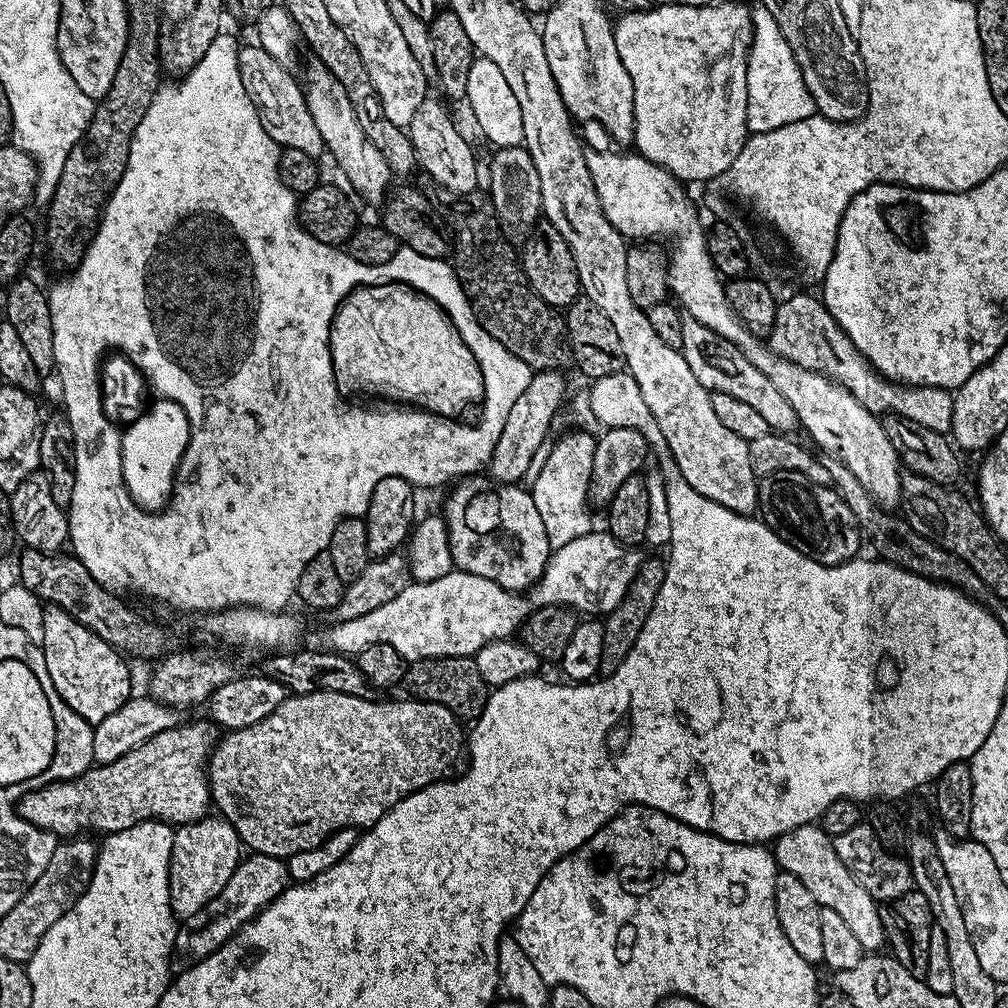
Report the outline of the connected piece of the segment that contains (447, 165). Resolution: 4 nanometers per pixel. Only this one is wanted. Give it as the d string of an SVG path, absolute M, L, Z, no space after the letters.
M435 98L424 100L422 106L418 106L414 119L408 123L406 131L416 151L417 165L423 171L428 172L430 178L434 178L434 182L446 186L446 190L451 192L477 191L476 156L472 153L467 138L456 129L451 114L444 109L445 101L440 100L435 100Z

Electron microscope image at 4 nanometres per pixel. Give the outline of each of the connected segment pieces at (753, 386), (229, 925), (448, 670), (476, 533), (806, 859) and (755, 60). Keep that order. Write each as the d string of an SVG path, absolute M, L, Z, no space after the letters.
M684 314L680 348L686 362L690 362L690 370L694 370L694 378L698 378L698 382L702 382L702 386L709 392L730 394L730 398L738 398L738 402L754 406L754 410L762 414L766 426L773 432L792 434L797 431L794 406L790 406L790 402L782 398L778 386L774 386L774 382L770 382L770 378L766 378L766 374L762 374L762 370L758 370L758 366L754 366L754 362L750 362L750 358L746 358L746 354L742 354L738 346L734 346L734 342L722 338L714 330L702 326L702 322Z
M257 852L245 855L220 893L201 912L187 917L177 927L175 951L179 955L181 952L188 962L214 954L214 950L221 948L246 922L253 920L273 900L277 900L289 880L288 865L281 857Z
M439 656L411 661L404 669L402 688L408 691L405 693L409 697L446 706L446 710L453 712L461 722L479 720L490 691L482 674L478 674L478 666L471 656Z
M484 474L463 477L452 490L442 509L442 517L447 524L450 554L455 567L461 572L490 578L490 582L498 582L498 586L511 592L527 593L543 574L550 555L546 525L538 514L538 506L534 506L531 491L516 484L496 483Z
M819 823L803 824L786 834L777 836L774 841L774 855L777 865L783 871L794 874L814 894L821 908L835 910L839 916L849 924L850 930L862 942L865 953L872 954L884 944L884 920L880 917L881 905L850 874L850 870L838 858L833 837L820 828Z
M763 2L753 3L751 10L752 45L746 66L746 122L749 133L778 130L778 126L790 126L790 122L802 122L802 118L817 115L814 98L782 30L778 30L778 22L774 22L774 14L766 10Z

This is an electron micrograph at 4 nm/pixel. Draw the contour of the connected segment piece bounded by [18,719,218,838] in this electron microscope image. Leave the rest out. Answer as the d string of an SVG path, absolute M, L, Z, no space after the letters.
M207 719L204 720L196 720L193 724L180 722L172 729L162 730L162 734L154 734L154 738L142 742L142 746L138 746L138 750L130 750L130 754L122 754L122 758L118 758L118 762L96 764L91 768L87 768L80 776L75 776L73 780L58 780L54 784L39 786L40 788L34 789L33 792L26 793L25 796L21 798L20 808L18 804L19 816L26 822L38 826L44 832L51 832L52 835L57 838L76 838L81 834L96 834L92 832L100 832L99 834L121 832L130 826L138 826L147 820L163 820L179 826L202 819L204 816L209 815L210 805L212 804L212 792L208 789L208 757L212 755L212 750L216 747L218 739L217 725L209 722Z

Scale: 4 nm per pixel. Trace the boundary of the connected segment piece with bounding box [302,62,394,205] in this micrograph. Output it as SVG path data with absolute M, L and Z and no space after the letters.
M312 62L305 70L304 78L302 76L302 87L310 118L314 118L318 134L322 134L327 155L332 155L340 163L345 178L356 187L357 194L366 203L379 205L393 183L394 173L386 158L382 158L382 150L378 150L378 146L362 134L362 126L358 126L358 118L354 118L350 98L346 98L346 90L342 90L342 82L338 82L338 78L334 78L334 74L330 74L330 70L323 68L319 62Z

